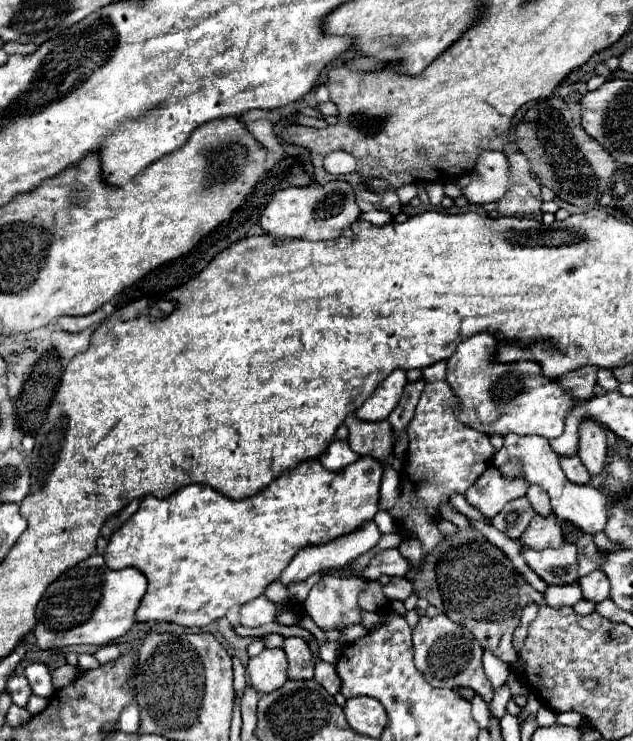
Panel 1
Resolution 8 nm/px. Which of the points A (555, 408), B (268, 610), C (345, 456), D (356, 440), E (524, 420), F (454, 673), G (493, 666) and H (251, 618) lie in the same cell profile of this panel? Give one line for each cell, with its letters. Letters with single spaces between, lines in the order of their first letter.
A E
B H
C
D
F
G

